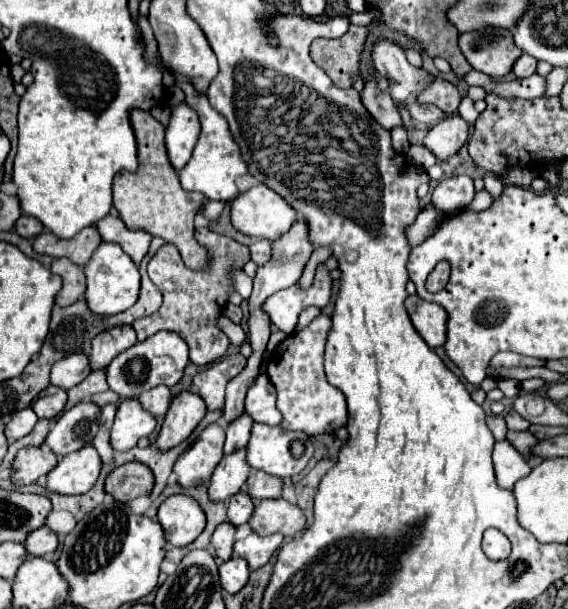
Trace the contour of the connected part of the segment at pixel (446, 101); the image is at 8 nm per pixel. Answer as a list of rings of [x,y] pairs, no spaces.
[[[434,76],[434,82],[430,82],[430,86],[426,86],[426,90],[422,90],[422,94],[418,94],[416,100],[420,104],[434,104],[446,114],[452,114],[458,110],[462,96],[452,82],[444,80],[442,76]]]

